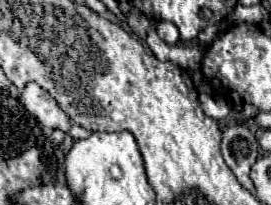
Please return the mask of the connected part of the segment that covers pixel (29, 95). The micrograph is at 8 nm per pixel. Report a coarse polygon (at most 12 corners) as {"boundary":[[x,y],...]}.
{"boundary":[[35,81],[19,101],[47,129],[69,129],[69,117]]}

